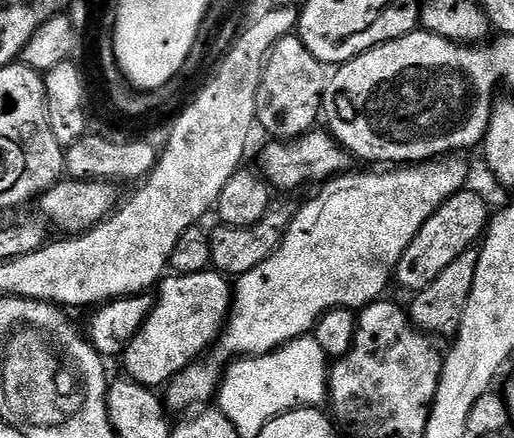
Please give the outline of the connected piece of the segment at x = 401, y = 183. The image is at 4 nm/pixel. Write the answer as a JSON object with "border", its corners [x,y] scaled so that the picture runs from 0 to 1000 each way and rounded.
{"border":[[[856,356],[844,365],[833,365],[813,374],[792,374],[782,384],[753,384],[747,386],[753,388],[747,397],[683,397],[685,393],[669,393],[654,404],[638,406],[634,416],[626,418],[615,432],[621,436],[591,470],[584,468],[576,477],[574,500],[562,511],[562,521],[554,530],[547,557],[531,575],[531,584],[523,584],[523,594],[500,603],[500,612],[492,612],[492,621],[477,621],[475,626],[463,628],[461,642],[453,653],[449,712],[442,721],[442,740],[434,747],[434,760],[426,765],[426,779],[418,783],[414,797],[401,815],[372,836],[362,836],[344,861],[333,865],[321,890],[321,925],[327,938],[340,941],[340,936],[348,936],[346,941],[364,941],[374,932],[385,932],[409,920],[426,897],[426,877],[434,868],[434,847],[459,817],[479,817],[498,808],[521,808],[537,799],[541,790],[554,788],[558,781],[599,769],[611,756],[615,740],[626,731],[628,719],[638,717],[644,708],[696,710],[700,703],[716,699],[722,689],[739,687],[751,674],[745,669],[751,667],[753,651],[763,651],[768,632],[768,614],[788,575],[788,566],[796,566],[796,557],[804,557],[804,539],[811,539],[811,530],[819,530],[827,502],[835,502],[835,493],[842,493],[842,484],[850,484],[850,475],[858,475],[858,466],[866,466],[866,457],[874,457],[891,434],[903,432],[911,422],[909,370],[901,361],[907,358]]]}

